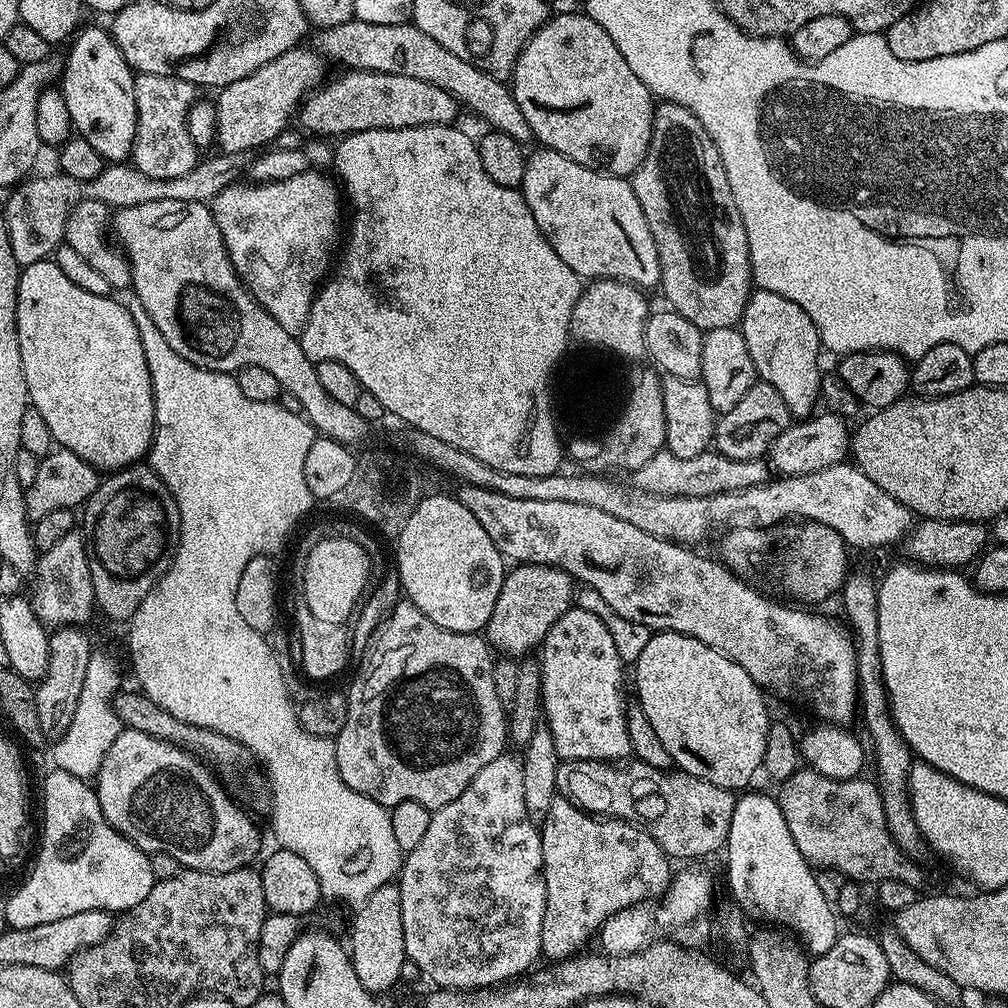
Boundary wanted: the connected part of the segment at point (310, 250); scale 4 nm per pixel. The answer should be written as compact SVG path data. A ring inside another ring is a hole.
M309 170L294 174L294 178L248 182L248 185L237 182L222 190L210 202L212 217L214 222L218 222L218 230L222 234L222 242L226 246L234 270L240 275L252 297L271 314L274 322L278 322L278 326L293 334L299 333L308 320L312 300L316 297L322 281L329 275L342 240L342 192L337 181L331 175L328 176Z

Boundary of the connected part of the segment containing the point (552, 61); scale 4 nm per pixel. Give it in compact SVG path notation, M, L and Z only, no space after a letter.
M583 11L564 12L561 16L553 15L532 35L526 46L520 51L518 62L514 66L510 77L510 87L513 98L518 102L518 110L522 110L526 122L530 122L533 137L537 141L540 139L544 143L541 145L545 149L562 154L582 166L594 169L596 172L607 172L610 176L625 178L631 177L632 173L638 170L638 166L646 158L646 150L650 146L650 134L652 133L652 123L656 113L653 94L642 82L642 78L638 78L638 74L634 74L634 70L630 70L626 58L622 58L618 46L614 46L613 40L610 39L610 34L606 34L606 30L602 30L602 26L598 26L598 22L594 22L594 18L590 18Z

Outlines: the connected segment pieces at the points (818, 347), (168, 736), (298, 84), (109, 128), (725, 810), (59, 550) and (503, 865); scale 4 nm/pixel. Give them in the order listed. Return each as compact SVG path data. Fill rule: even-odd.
M761 288L753 291L748 299L738 327L746 338L746 350L750 350L757 377L782 394L782 402L786 402L789 417L811 417L817 411L820 400L822 345L819 330L814 322L810 322L810 314L806 314L798 302L790 302L782 298L782 294Z
M120 690L112 699L112 709L118 714L118 718L124 728L142 730L154 738L165 740L174 746L183 748L185 752L192 753L197 760L203 762L209 769L214 770L216 779L224 785L229 793L231 793L236 803L247 809L249 813L267 813L269 809L271 809L272 798L268 787L268 781L256 757L251 754L246 754L242 742L234 742L234 738L226 738L226 734L218 734L214 730L206 730L202 726L194 726L190 722L182 722L182 718L174 718L174 714L170 714L170 710L162 710L162 706L158 706L158 702L154 702L149 696L144 695L143 691L135 691L136 692L126 692L126 690Z
M297 46L290 49L286 54L274 58L274 62L266 62L254 74L246 78L238 78L238 82L230 82L226 87L219 89L220 100L215 101L216 106L216 144L219 151L223 152L251 152L263 149L271 145L289 127L288 119L297 115L298 109L304 102L308 93L319 88L325 79L324 67L326 61L319 52L311 47Z
M83 27L71 44L68 61L65 59L62 64L62 91L75 135L86 138L104 161L127 161L132 154L138 122L134 69L122 58L107 27Z
M565 760L558 766L557 793L563 794L582 809L597 818L628 820L635 818L648 829L658 846L673 861L692 862L695 856L708 856L725 847L730 834L730 818L734 818L737 793L730 788L714 786L689 772L664 771L639 762L617 766L603 760Z
M74 530L66 534L62 542L57 542L50 546L50 550L39 553L32 582L32 609L46 626L53 629L84 626L87 625L92 612L97 611L96 595L88 565L88 548L84 545L83 535L79 531Z
M505 754L494 758L490 766L482 766L478 778L454 798L446 806L435 809L430 818L430 826L422 842L414 846L403 857L398 883L400 885L400 897L402 898L402 938L404 939L404 955L418 966L421 977L426 981L433 980L435 987L440 990L488 990L493 986L503 985L505 982L515 981L523 977L533 967L536 959L541 959L542 953L542 918L546 914L546 882L544 881L544 859L542 858L542 842L540 830L533 824L528 813L520 810L524 806L522 794L522 770L523 759L519 755Z

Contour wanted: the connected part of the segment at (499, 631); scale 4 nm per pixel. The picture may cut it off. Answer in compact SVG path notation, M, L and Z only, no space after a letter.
M541 564L517 565L505 575L502 590L490 614L486 639L497 653L520 658L531 648L539 649L554 622L573 605L576 586L568 572Z

